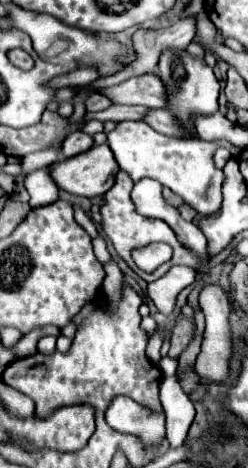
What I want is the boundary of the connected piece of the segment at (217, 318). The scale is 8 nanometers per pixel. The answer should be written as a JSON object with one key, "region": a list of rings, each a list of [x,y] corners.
{"region":[[[206,284],[200,290],[200,308],[206,316],[206,330],[200,348],[200,356],[196,358],[196,372],[216,384],[224,384],[230,372],[230,358],[232,358],[232,328],[230,328],[230,312],[232,300],[226,290],[218,284]]]}

